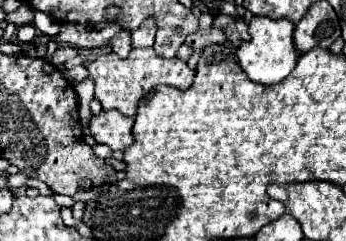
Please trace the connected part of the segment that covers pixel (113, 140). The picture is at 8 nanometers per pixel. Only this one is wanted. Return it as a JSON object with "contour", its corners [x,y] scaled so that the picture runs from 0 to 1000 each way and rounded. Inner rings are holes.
{"contour":[[[315,456],[263,490],[257,548],[286,598],[309,598],[321,622],[361,622],[373,598],[384,598],[384,506],[384,490],[355,481],[338,456]]]}

